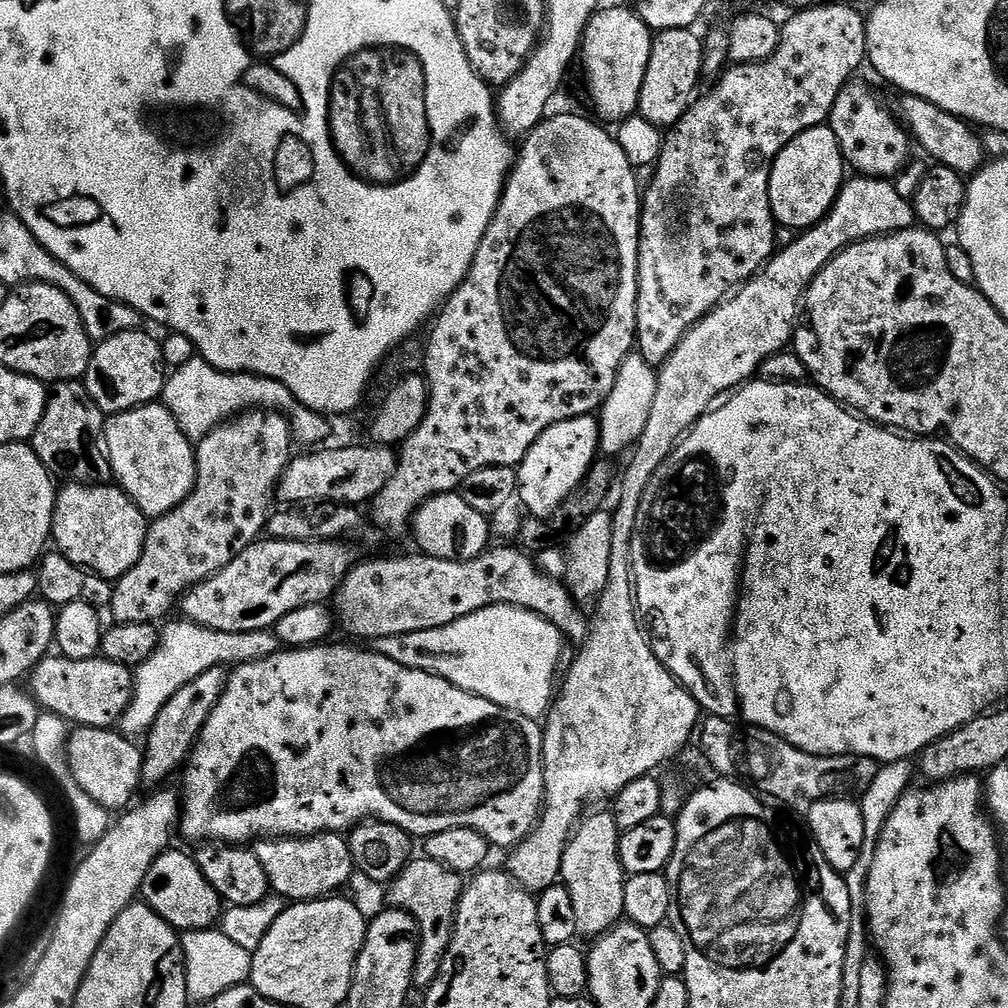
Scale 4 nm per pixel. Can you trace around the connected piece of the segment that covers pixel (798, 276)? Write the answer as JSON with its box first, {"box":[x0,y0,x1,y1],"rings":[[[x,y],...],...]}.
{"box":[507,175,917,894],"rings":[[[857,175],[856,180],[849,179],[847,183],[841,187],[840,192],[836,195],[836,201],[832,203],[832,208],[828,215],[824,217],[820,223],[815,224],[813,228],[801,231],[800,236],[793,244],[788,244],[779,249],[773,255],[772,259],[760,269],[759,273],[752,277],[743,288],[739,289],[731,298],[724,301],[719,308],[709,312],[703,320],[698,321],[694,327],[684,335],[684,341],[675,348],[670,354],[670,358],[659,369],[656,381],[658,382],[658,394],[654,394],[654,407],[650,410],[650,418],[646,422],[646,430],[642,430],[639,440],[636,441],[631,449],[632,457],[628,460],[628,465],[624,468],[624,477],[618,480],[618,495],[615,497],[616,508],[611,509],[613,518],[613,529],[611,531],[611,553],[609,577],[606,578],[605,588],[602,589],[595,601],[596,613],[591,613],[590,623],[588,626],[588,636],[583,644],[579,645],[578,651],[575,653],[575,660],[570,666],[564,677],[564,689],[559,689],[558,695],[555,697],[554,703],[551,705],[550,711],[547,713],[546,721],[542,731],[544,733],[544,800],[542,803],[542,811],[536,820],[534,827],[514,848],[507,853],[510,875],[517,884],[526,892],[539,894],[550,885],[557,883],[561,879],[560,867],[562,866],[562,858],[564,851],[568,845],[569,839],[577,827],[578,821],[581,819],[580,811],[583,810],[584,804],[588,804],[591,800],[611,801],[626,786],[630,786],[630,782],[634,782],[634,778],[642,778],[643,776],[653,775],[659,764],[664,764],[667,760],[672,760],[684,747],[688,744],[688,739],[693,739],[694,733],[697,731],[698,725],[702,720],[702,709],[696,703],[696,699],[692,697],[686,689],[681,686],[679,680],[669,672],[668,667],[656,657],[656,652],[652,648],[649,637],[646,635],[645,629],[642,627],[641,617],[638,615],[636,606],[636,590],[634,587],[634,577],[632,575],[632,539],[634,538],[634,530],[638,522],[638,506],[642,502],[642,494],[646,494],[646,486],[651,478],[658,470],[658,466],[662,466],[662,462],[666,462],[666,458],[670,458],[670,454],[676,445],[692,431],[692,427],[704,417],[705,412],[709,411],[725,394],[731,393],[733,390],[739,389],[745,382],[751,381],[753,377],[759,373],[760,364],[766,359],[774,355],[775,352],[783,352],[789,347],[790,341],[794,336],[794,325],[797,323],[796,315],[801,315],[802,301],[805,299],[808,288],[812,284],[812,280],[825,268],[830,261],[837,256],[838,253],[849,248],[852,244],[859,244],[861,240],[870,240],[874,236],[890,236],[893,232],[901,232],[907,228],[913,227],[917,223],[916,211],[912,208],[912,201],[902,198],[898,194],[895,183],[888,178],[869,178]]]}

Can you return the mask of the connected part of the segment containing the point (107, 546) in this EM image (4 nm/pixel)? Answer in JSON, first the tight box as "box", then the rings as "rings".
{"box":[50,482,149,582],"rings":[[[68,482],[63,486],[57,491],[52,514],[50,540],[55,551],[109,582],[119,580],[138,562],[149,521],[119,486],[87,482]]]}

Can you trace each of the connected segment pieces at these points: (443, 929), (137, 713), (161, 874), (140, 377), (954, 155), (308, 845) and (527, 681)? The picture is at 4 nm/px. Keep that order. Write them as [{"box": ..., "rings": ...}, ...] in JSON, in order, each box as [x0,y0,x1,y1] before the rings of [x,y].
[{"box":[386,858,466,990],"rings":[[[413,858],[408,865],[387,885],[386,892],[391,907],[408,912],[420,931],[420,943],[416,949],[416,965],[412,975],[412,983],[417,989],[426,990],[438,978],[440,963],[446,958],[446,950],[450,950],[450,942],[454,938],[456,911],[466,887],[463,875],[438,862],[427,858]]]},{"box":[122,618,277,738],"rings":[[[187,618],[179,619],[169,619],[160,628],[160,641],[154,654],[150,654],[150,658],[146,658],[146,662],[142,662],[140,667],[135,669],[132,705],[124,712],[122,721],[123,735],[129,738],[143,737],[148,727],[152,725],[158,710],[174,694],[178,694],[178,690],[182,690],[182,686],[194,682],[194,678],[198,678],[204,672],[210,672],[224,666],[220,664],[235,666],[261,660],[266,656],[271,656],[277,647],[276,640],[272,637],[273,633],[268,630],[227,632],[226,630],[207,628]]]},{"box":[140,850,222,934],"rings":[[[165,850],[150,866],[150,870],[140,887],[140,896],[143,903],[149,904],[171,928],[175,928],[181,934],[201,932],[204,928],[212,928],[222,916],[220,895],[214,890],[214,886],[210,886],[210,882],[206,882],[202,870],[197,866],[195,859],[191,855],[187,856],[184,852],[172,851]]]},{"box":[82,330,166,414],"rings":[[[137,330],[114,334],[114,338],[99,341],[92,349],[88,373],[82,377],[92,401],[106,414],[141,408],[161,399],[166,379],[164,359],[160,353],[160,340]]]},{"box":[898,95,986,178],"rings":[[[905,95],[903,99],[900,108],[898,107],[899,115],[915,143],[917,140],[924,147],[925,157],[933,156],[936,159],[933,161],[960,173],[965,178],[971,177],[984,167],[986,163],[984,142],[981,133],[973,125],[967,120],[951,116],[949,112],[943,112],[938,106],[917,96]]]},{"box":[254,832,354,902],"rings":[[[321,832],[319,836],[303,838],[264,838],[254,848],[258,862],[262,862],[262,870],[266,870],[268,887],[277,896],[283,896],[288,902],[305,900],[323,900],[341,891],[340,887],[354,876],[352,855],[348,849],[348,841],[339,832]]]},{"box":[374,604,561,721],"rings":[[[498,604],[466,614],[441,628],[382,637],[375,641],[374,648],[402,666],[432,672],[475,696],[539,721],[554,700],[552,679],[561,667],[560,642],[560,631],[539,613]]]}]

